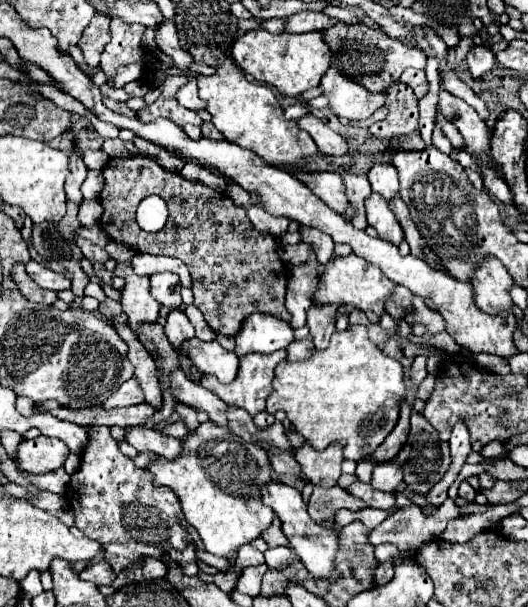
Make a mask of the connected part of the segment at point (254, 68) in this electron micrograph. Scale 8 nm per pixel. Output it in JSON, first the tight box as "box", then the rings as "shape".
{"box":[232,29,330,97],"shape":[[[266,29],[246,31],[234,41],[232,57],[244,73],[276,87],[284,97],[298,97],[304,91],[318,87],[322,75],[330,67],[330,49],[318,31],[304,35],[272,35]]]}

